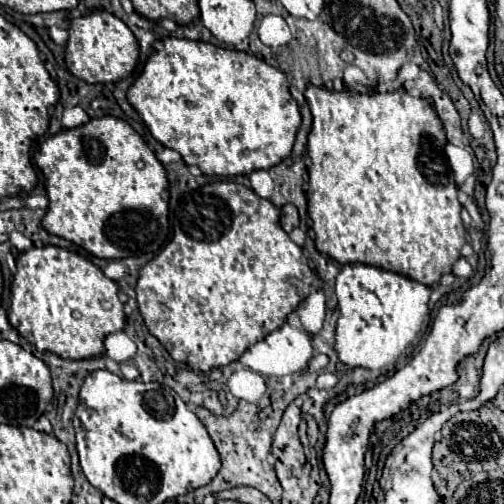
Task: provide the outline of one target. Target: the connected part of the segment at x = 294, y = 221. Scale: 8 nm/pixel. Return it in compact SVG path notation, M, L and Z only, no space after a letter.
M284 204L280 208L280 222L282 222L282 228L286 232L292 232L298 224L300 224L300 218L298 218L298 210L294 204Z

